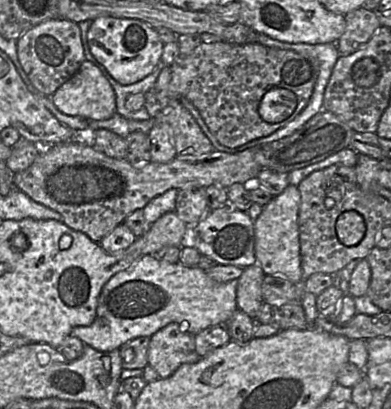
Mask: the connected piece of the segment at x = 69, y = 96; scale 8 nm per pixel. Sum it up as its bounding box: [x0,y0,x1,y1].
[51,60,116,120]

